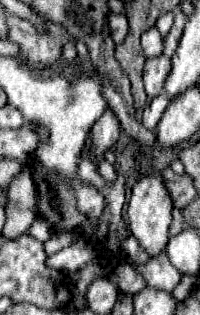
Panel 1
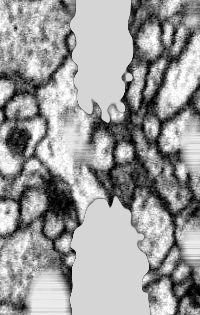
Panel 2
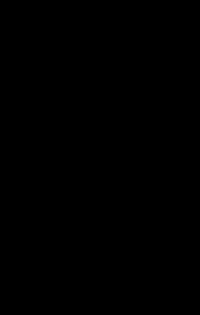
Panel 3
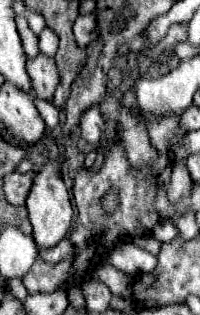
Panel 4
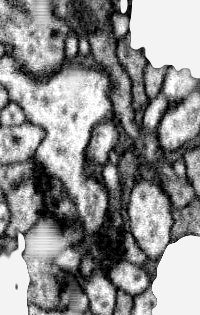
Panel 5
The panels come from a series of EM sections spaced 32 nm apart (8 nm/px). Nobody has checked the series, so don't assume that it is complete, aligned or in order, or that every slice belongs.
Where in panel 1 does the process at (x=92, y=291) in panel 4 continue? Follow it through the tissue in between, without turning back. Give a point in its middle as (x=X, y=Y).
(x=102, y=296)

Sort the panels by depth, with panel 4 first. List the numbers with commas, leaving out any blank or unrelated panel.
4, 1, 5, 2

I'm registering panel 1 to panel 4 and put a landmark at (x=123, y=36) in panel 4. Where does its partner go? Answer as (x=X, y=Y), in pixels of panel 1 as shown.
(x=76, y=36)

